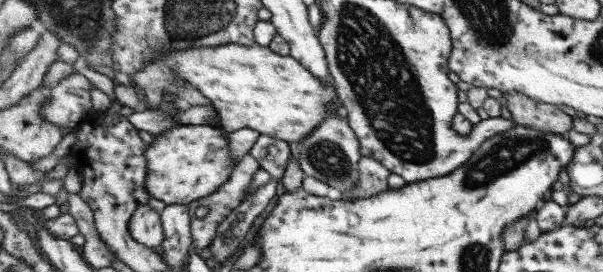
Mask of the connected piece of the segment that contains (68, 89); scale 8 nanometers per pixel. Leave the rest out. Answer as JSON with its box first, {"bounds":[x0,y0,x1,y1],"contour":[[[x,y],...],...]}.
{"bounds":[41,74,96,128],"contour":[[[70,74],[63,78],[53,87],[51,103],[45,105],[45,110],[41,111],[41,116],[53,124],[61,126],[78,128],[79,124],[87,119],[87,114],[93,110],[91,105],[91,87],[96,88],[87,82],[85,76],[79,74]]]}

